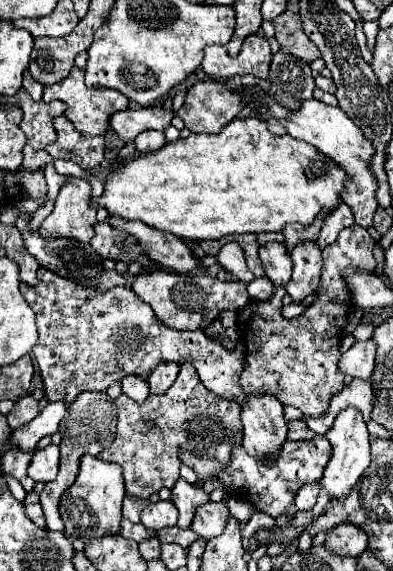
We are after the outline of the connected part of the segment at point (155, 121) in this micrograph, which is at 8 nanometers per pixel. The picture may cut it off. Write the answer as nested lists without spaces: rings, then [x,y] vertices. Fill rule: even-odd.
[[[165,100],[161,104],[155,106],[147,106],[147,108],[127,108],[121,112],[115,112],[109,120],[109,128],[123,140],[129,142],[133,140],[137,134],[145,132],[145,130],[159,130],[163,132],[169,124],[171,124],[173,112],[171,112],[171,100]]]

